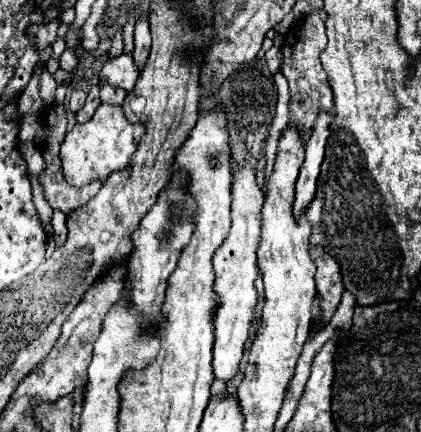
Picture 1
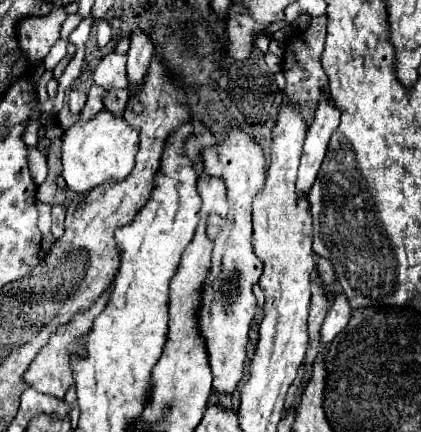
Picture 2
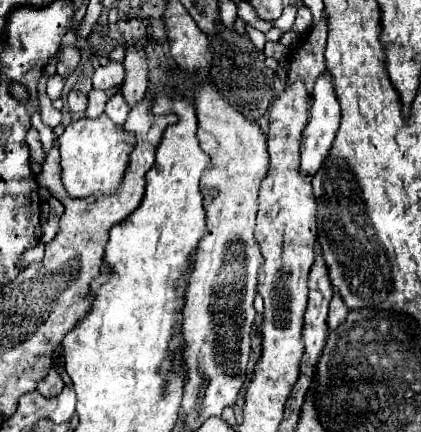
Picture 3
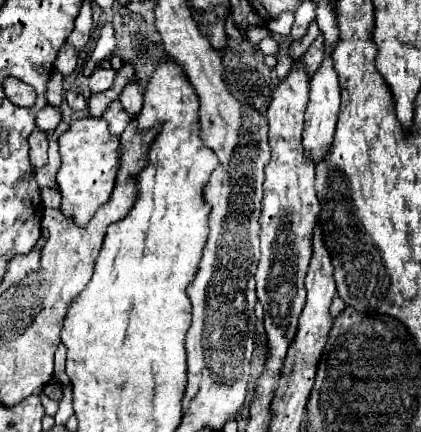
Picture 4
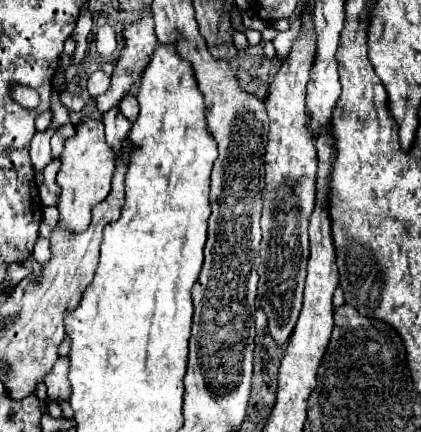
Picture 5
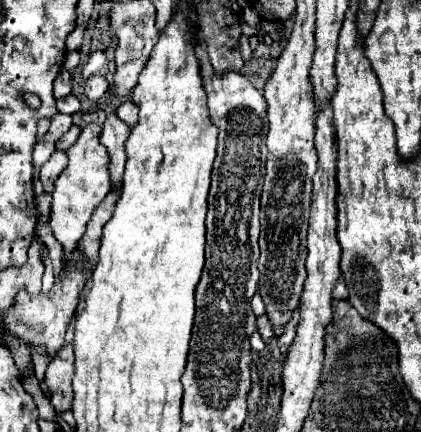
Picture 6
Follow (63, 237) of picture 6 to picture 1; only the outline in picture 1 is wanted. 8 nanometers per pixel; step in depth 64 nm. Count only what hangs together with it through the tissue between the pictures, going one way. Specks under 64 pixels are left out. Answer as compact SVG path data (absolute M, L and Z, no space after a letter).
M100 104L96 114L88 122L76 124L62 142L60 156L62 156L62 168L64 168L66 182L70 186L82 188L86 184L106 180L112 172L130 168L130 158L136 152L142 134L144 134L144 126L130 124L124 118L124 112L120 106Z

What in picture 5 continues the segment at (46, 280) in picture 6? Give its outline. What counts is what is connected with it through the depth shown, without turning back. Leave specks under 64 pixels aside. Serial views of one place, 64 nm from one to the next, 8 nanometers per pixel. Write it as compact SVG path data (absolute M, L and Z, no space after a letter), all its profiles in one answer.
M38 237L33 248L33 254L38 262L48 262L51 258L50 242L43 237Z

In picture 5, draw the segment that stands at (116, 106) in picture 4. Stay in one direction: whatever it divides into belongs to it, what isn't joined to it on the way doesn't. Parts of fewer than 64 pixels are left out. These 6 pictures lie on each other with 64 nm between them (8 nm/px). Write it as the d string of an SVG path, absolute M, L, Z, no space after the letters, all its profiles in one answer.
M116 106L110 108L104 114L102 122L106 126L106 144L110 144L114 154L116 154L116 158L120 158L122 156L122 142L126 140L132 124L124 116L120 116L120 110Z

